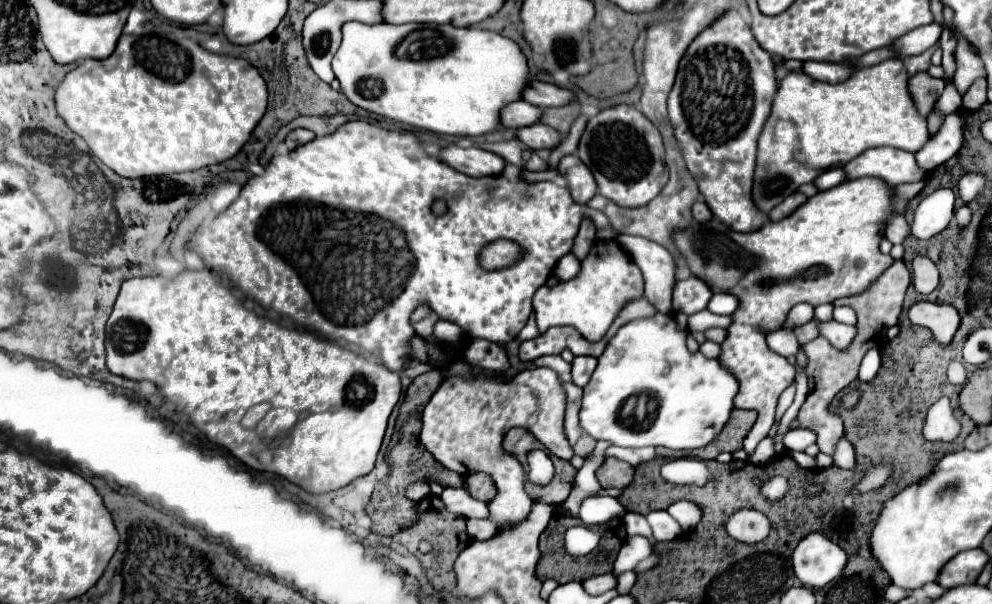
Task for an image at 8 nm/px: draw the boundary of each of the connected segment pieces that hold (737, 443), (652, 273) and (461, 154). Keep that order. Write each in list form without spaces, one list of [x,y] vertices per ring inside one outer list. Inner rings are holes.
[[[732,410],[730,420],[714,438],[708,446],[698,448],[698,450],[668,450],[668,448],[658,448],[658,454],[662,458],[716,458],[720,452],[736,452],[742,448],[742,440],[746,438],[746,418],[756,418],[756,412],[752,410]]]
[[[620,234],[618,242],[632,252],[634,262],[640,266],[644,274],[644,296],[654,304],[654,308],[662,314],[668,314],[672,308],[672,292],[676,284],[676,262],[674,256],[660,244],[648,242],[640,236]]]
[[[448,146],[448,148],[442,148],[438,158],[448,164],[450,168],[462,172],[462,174],[468,174],[472,178],[480,178],[480,176],[496,176],[504,170],[506,162],[492,154],[492,152],[486,152],[482,148],[460,148],[460,146]]]

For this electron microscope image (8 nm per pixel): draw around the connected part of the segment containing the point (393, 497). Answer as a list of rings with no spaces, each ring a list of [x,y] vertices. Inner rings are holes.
[[[430,370],[426,374],[420,374],[418,378],[414,378],[414,382],[408,386],[406,390],[406,398],[400,406],[400,414],[396,420],[396,430],[392,434],[392,442],[388,444],[386,450],[386,464],[388,464],[388,474],[376,484],[376,490],[372,494],[372,500],[368,504],[368,516],[372,518],[372,532],[382,534],[382,536],[394,536],[396,532],[400,532],[402,528],[408,528],[416,522],[418,514],[416,514],[416,504],[412,500],[408,500],[404,496],[404,490],[408,488],[408,484],[412,482],[428,482],[428,480],[438,480],[442,486],[464,486],[464,480],[460,474],[440,466],[440,462],[436,462],[420,444],[420,428],[422,428],[422,410],[428,404],[428,400],[432,398],[432,394],[436,392],[436,388],[442,382],[442,374],[438,370]]]

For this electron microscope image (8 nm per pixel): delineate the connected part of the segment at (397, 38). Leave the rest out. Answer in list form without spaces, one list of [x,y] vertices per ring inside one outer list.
[[[350,22],[350,24],[344,24],[342,34],[344,34],[344,38],[342,38],[342,44],[340,44],[338,52],[334,54],[332,70],[334,70],[336,78],[340,80],[342,90],[348,96],[348,100],[354,102],[356,106],[368,110],[368,112],[374,112],[374,114],[380,114],[380,116],[386,116],[386,118],[392,118],[392,120],[398,120],[398,122],[422,128],[422,130],[438,132],[438,134],[484,136],[488,132],[496,132],[502,126],[502,122],[500,122],[502,108],[508,106],[510,102],[522,100],[524,88],[528,86],[528,80],[530,80],[530,68],[526,64],[526,56],[520,50],[520,46],[514,40],[510,40],[510,38],[498,34],[498,32],[492,32],[492,30],[454,28],[452,24],[388,24],[388,22],[382,22],[382,24],[362,24],[362,22]]]

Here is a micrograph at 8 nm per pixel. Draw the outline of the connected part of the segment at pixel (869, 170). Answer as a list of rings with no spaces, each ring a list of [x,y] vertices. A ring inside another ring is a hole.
[[[870,148],[868,152],[862,152],[856,160],[848,162],[844,166],[850,178],[862,178],[862,176],[874,176],[884,180],[890,186],[902,184],[902,182],[918,182],[924,178],[924,172],[916,166],[914,154],[908,154],[898,148]]]

